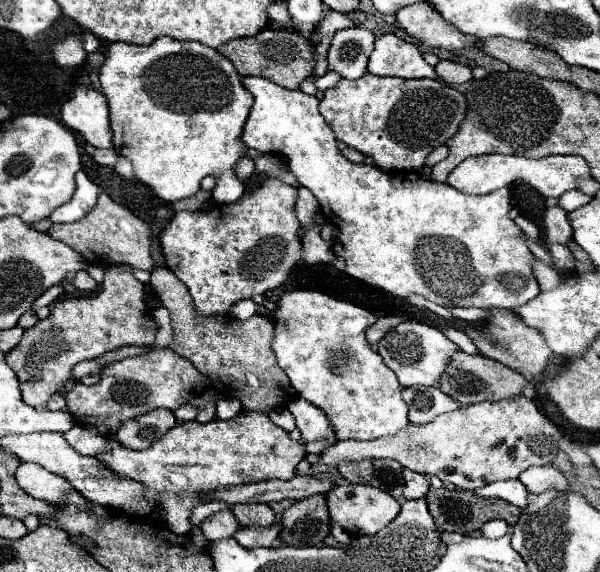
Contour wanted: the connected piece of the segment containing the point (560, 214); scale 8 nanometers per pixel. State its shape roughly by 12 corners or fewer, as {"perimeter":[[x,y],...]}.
{"perimeter":[[547,207],[543,227],[547,243],[567,245],[573,229],[567,211]]}

